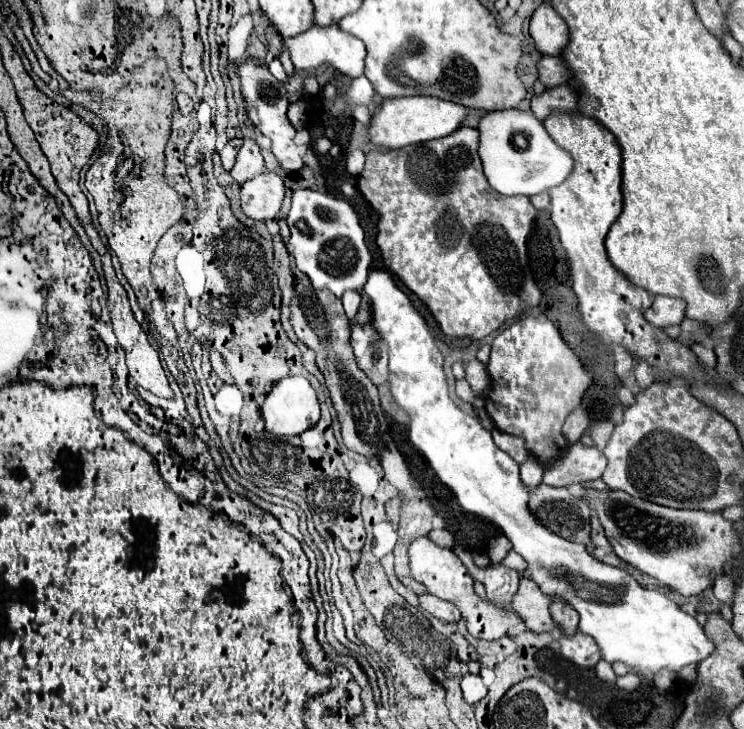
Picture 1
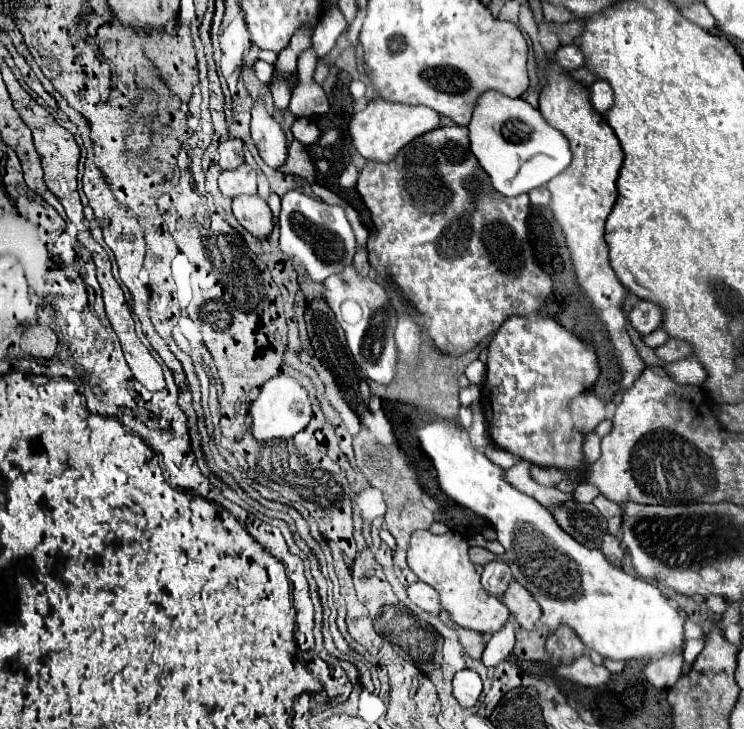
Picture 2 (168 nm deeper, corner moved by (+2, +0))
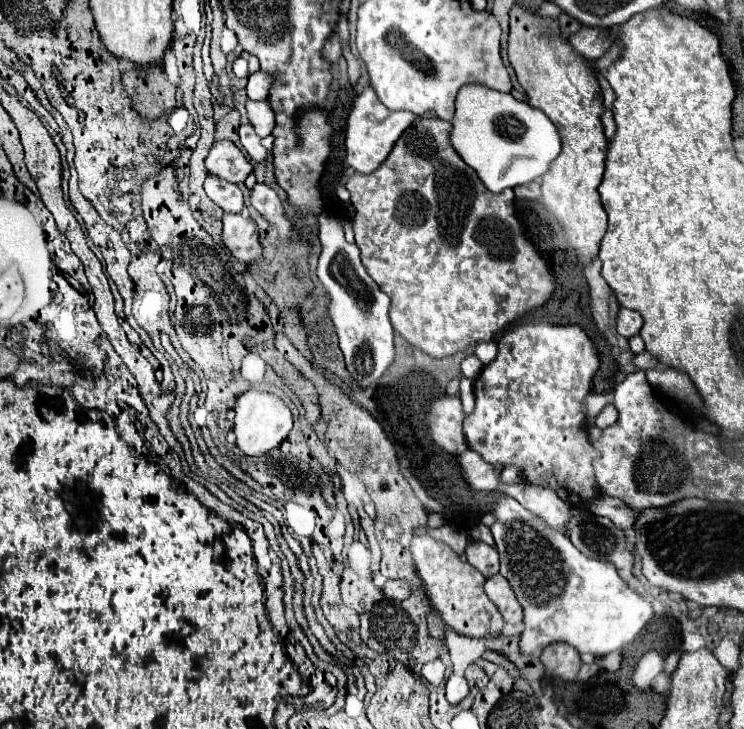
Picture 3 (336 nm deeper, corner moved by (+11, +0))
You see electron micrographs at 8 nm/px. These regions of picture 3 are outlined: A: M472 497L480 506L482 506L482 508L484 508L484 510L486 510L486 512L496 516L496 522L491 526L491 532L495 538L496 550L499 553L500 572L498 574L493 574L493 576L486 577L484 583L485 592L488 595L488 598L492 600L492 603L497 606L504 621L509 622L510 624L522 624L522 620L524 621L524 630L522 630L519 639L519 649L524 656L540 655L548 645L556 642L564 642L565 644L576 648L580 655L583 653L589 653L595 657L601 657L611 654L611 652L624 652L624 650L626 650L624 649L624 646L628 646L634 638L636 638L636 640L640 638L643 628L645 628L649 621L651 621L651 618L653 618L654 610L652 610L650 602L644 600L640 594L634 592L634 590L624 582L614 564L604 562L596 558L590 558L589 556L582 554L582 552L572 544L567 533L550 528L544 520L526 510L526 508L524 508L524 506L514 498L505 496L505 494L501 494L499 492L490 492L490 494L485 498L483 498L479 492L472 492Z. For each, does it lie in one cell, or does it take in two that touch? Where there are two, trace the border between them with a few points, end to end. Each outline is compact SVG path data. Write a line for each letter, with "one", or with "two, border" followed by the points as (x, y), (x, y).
A: two, border (499, 572), (511, 587), (521, 607), (523, 619)

